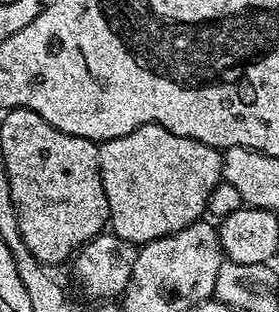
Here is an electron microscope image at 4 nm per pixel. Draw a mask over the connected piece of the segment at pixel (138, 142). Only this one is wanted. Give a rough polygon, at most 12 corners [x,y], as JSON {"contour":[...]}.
{"contour":[[141,126],[98,146],[109,229],[135,244],[206,214],[222,154]]}

